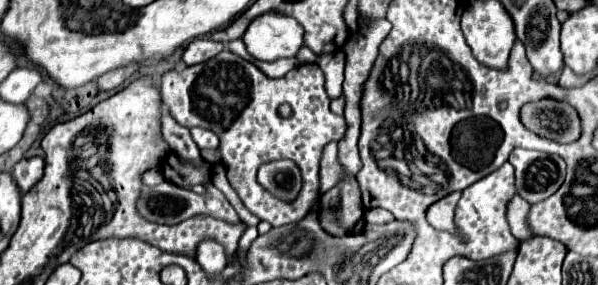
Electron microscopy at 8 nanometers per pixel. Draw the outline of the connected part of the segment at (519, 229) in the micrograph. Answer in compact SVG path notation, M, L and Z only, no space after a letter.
M513 195L513 199L509 201L507 205L507 221L509 221L509 227L511 227L511 233L517 237L517 241L523 241L527 237L534 237L535 234L529 231L527 223L525 223L525 217L529 213L529 203L519 197L519 195Z

